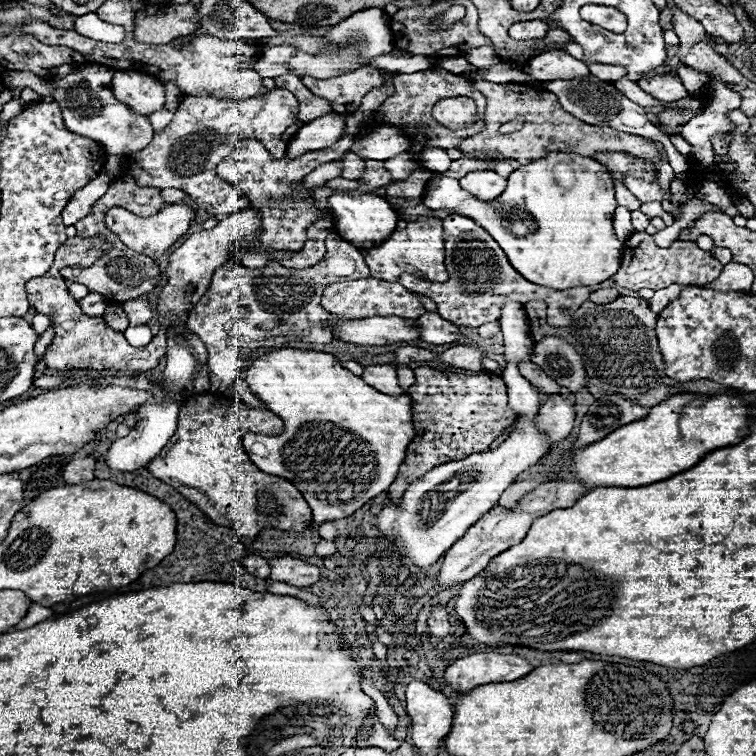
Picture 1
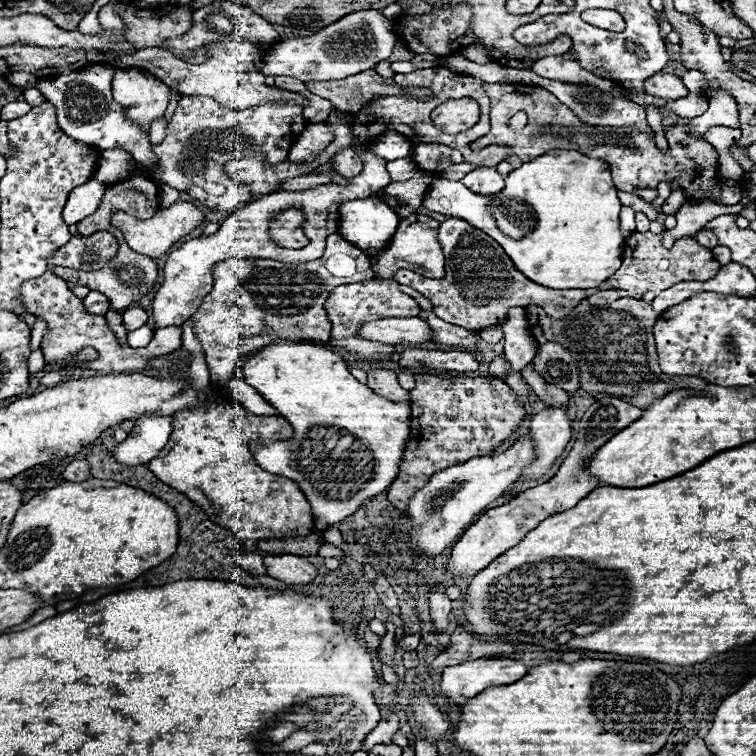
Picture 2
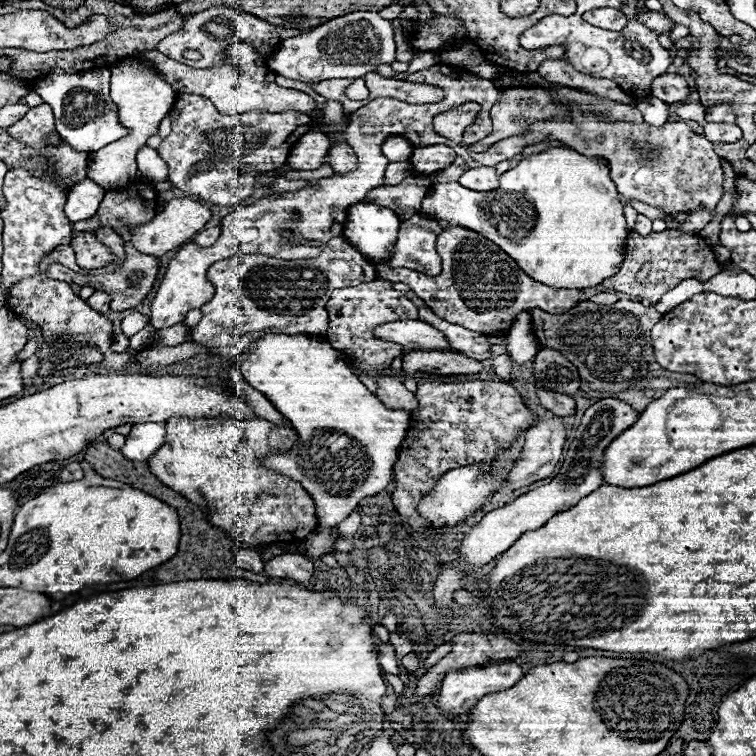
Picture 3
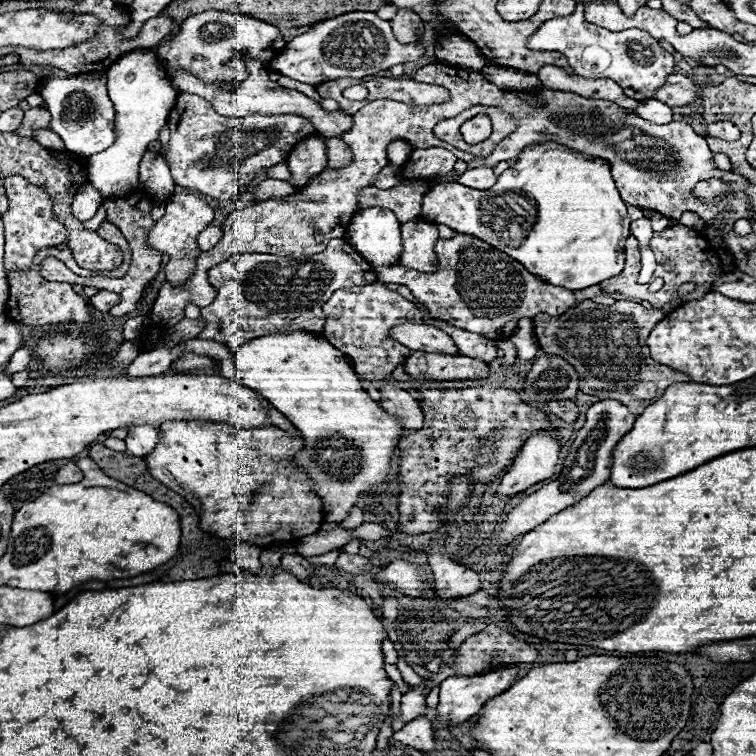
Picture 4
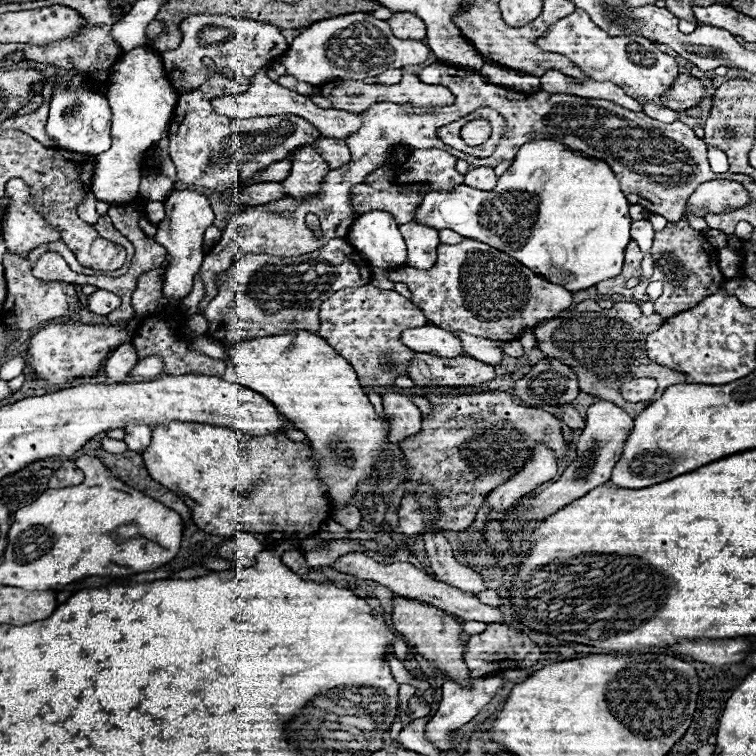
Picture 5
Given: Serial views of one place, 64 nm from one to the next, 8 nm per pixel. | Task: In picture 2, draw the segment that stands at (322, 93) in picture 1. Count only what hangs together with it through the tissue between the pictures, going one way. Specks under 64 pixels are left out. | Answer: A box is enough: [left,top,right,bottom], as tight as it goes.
[306,68,404,114]

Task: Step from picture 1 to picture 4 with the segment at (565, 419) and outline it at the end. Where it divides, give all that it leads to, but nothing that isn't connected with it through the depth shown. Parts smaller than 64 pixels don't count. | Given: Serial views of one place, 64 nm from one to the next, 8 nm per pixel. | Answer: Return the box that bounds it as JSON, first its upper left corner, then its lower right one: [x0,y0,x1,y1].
[498,430,560,498]

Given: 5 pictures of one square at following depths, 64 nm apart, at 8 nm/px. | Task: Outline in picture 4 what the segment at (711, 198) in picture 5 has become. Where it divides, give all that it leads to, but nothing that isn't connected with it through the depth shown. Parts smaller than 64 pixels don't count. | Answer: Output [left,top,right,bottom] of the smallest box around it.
[694,178,730,200]

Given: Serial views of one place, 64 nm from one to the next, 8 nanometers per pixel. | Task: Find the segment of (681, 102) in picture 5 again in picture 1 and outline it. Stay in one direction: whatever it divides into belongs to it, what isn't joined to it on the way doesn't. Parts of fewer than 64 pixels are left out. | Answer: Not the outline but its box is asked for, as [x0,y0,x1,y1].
[638,76,688,102]

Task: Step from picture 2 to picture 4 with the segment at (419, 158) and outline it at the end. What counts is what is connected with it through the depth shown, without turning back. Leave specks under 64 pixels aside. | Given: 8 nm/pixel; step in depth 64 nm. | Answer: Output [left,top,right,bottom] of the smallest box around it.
[404,148,458,178]

